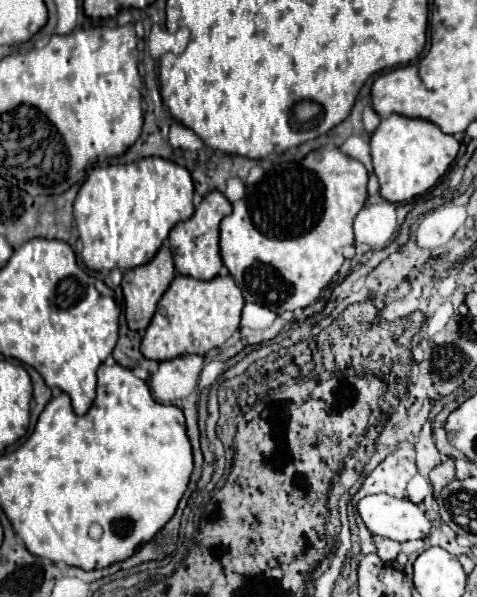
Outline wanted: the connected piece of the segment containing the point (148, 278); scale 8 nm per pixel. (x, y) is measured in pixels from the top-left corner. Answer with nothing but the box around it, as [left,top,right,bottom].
[122,244,176,332]

